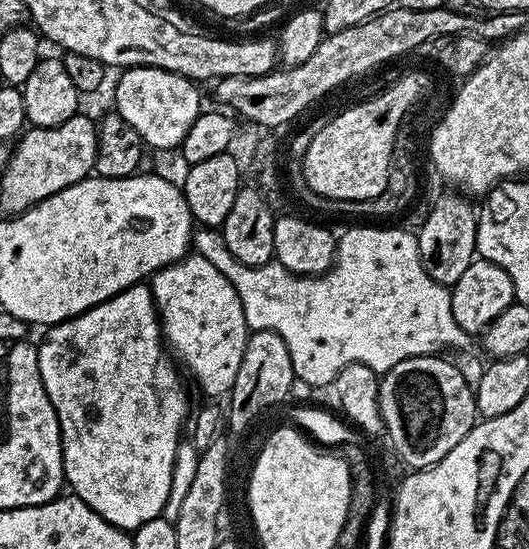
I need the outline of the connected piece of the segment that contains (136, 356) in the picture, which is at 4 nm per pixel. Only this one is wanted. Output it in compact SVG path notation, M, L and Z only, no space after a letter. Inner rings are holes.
M143 283L133 285L130 289L118 293L116 297L110 297L95 308L88 309L86 313L79 314L78 317L71 317L60 325L50 326L46 330L47 338L44 339L43 345L38 346L39 370L43 381L61 381L55 388L55 397L51 398L51 402L57 411L59 430L63 436L63 481L71 484L75 488L72 489L74 496L81 498L93 511L97 511L101 519L124 531L134 531L137 527L141 527L141 523L149 523L149 519L160 516L166 510L173 483L175 456L181 440L179 432L182 431L183 420L187 417L187 393L183 390L183 381L179 378L178 371L171 366L172 358L161 336L161 317L158 312L151 313L151 293L145 286L146 284ZM59 353L79 353L79 361L65 362L62 373L59 371Z

